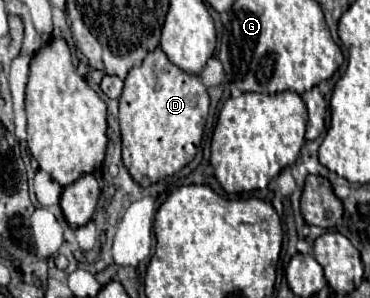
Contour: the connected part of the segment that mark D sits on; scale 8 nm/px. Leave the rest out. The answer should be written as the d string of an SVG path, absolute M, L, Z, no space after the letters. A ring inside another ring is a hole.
M157 47L155 51L147 53L141 65L133 67L131 73L125 77L125 87L119 97L119 125L121 125L121 139L123 139L123 163L129 175L141 185L153 185L159 179L165 179L185 167L197 153L203 137L203 127L207 121L209 111L209 93L201 81L201 75L191 75L173 65L167 55Z

